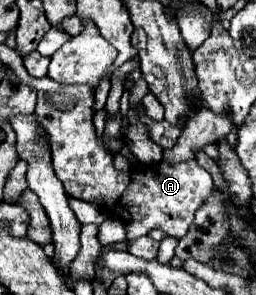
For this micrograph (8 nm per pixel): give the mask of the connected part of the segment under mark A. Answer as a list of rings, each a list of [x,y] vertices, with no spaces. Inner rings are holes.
[[[48,76],[38,80],[46,82],[40,82],[36,88],[38,102],[34,114],[48,132],[54,170],[64,184],[64,192],[70,198],[100,206],[108,216],[120,218],[126,228],[126,240],[146,236],[152,228],[160,228],[168,236],[182,238],[194,220],[194,212],[214,188],[212,176],[196,160],[178,164],[158,162],[156,166],[146,166],[146,170],[134,168],[128,172],[118,172],[114,168],[112,154],[96,138],[96,128],[92,122],[94,96],[90,86],[62,86]]]

